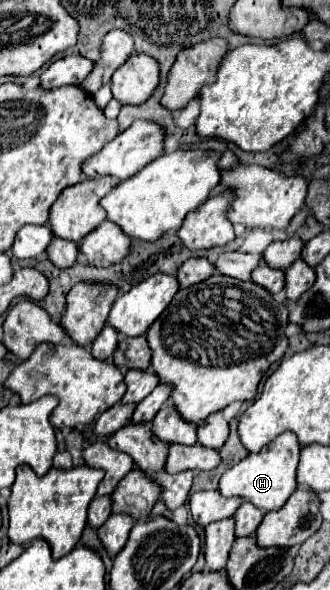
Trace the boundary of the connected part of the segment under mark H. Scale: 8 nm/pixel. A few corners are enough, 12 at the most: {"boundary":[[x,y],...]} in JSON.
{"boundary":[[280,434],[228,468],[218,492],[262,512],[296,490],[300,444]]}

